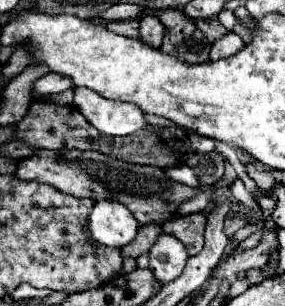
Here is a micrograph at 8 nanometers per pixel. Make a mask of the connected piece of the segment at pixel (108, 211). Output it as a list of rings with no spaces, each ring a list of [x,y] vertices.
[[[111,200],[95,202],[89,224],[89,232],[95,242],[123,248],[133,242],[137,228],[139,222],[135,220],[135,216],[131,216],[131,212],[127,212],[127,208],[123,208],[123,204]]]

